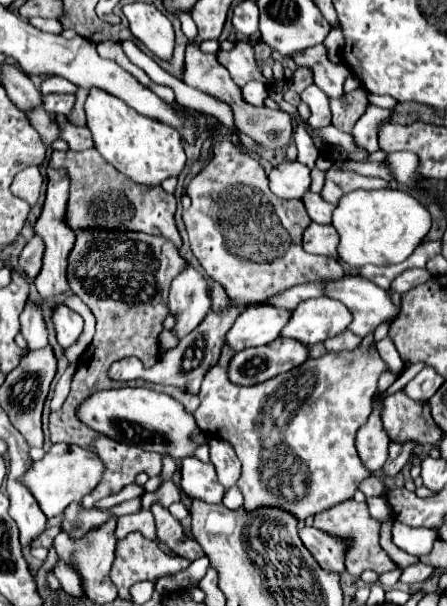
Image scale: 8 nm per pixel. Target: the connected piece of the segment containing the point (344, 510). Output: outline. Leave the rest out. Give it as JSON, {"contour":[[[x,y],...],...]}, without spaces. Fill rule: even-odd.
{"contour":[[[347,499],[343,503],[337,503],[335,507],[325,509],[319,515],[315,515],[313,527],[319,529],[319,531],[323,531],[323,533],[329,533],[329,535],[335,535],[339,539],[347,539],[349,541],[349,547],[347,547],[347,553],[345,553],[347,555],[345,567],[347,567],[347,573],[353,575],[353,577],[359,577],[365,569],[371,569],[377,575],[381,575],[381,573],[391,571],[391,569],[397,567],[393,563],[393,559],[379,545],[379,527],[381,527],[381,521],[377,521],[377,519],[373,519],[369,515],[367,503],[357,503],[355,499]]]}

